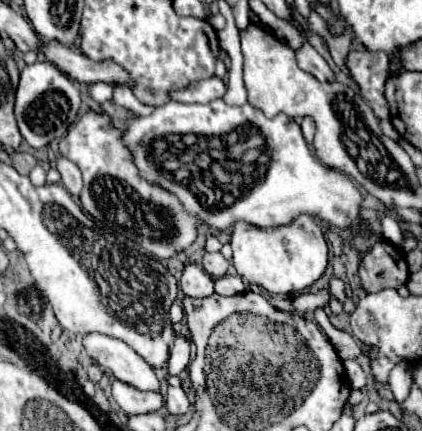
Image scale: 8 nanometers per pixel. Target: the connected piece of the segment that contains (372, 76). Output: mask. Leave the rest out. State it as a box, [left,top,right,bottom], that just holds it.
[346,50,390,120]

